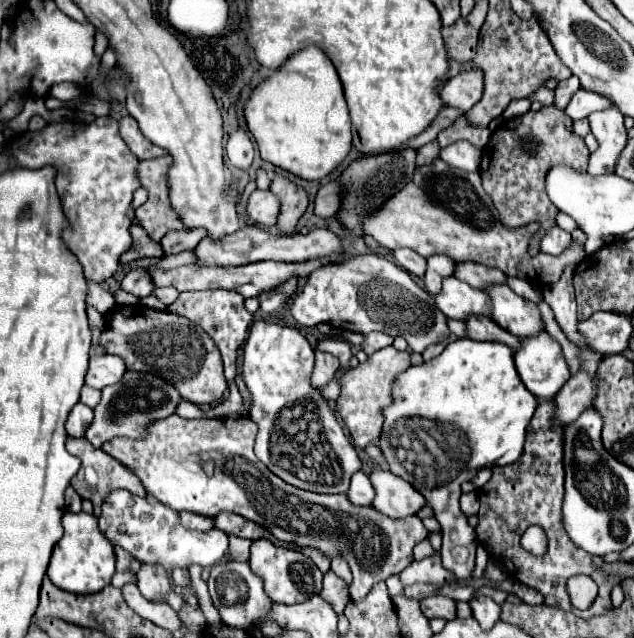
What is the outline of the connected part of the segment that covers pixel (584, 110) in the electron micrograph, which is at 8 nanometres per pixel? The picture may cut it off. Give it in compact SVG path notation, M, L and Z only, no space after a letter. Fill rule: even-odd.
M579 89L579 91L571 97L571 101L569 101L569 105L565 107L565 111L567 111L567 117L571 117L571 119L585 119L589 113L601 111L601 109L605 109L609 103L611 103L611 101L607 101L605 97L601 97L601 95L593 93L593 91Z

